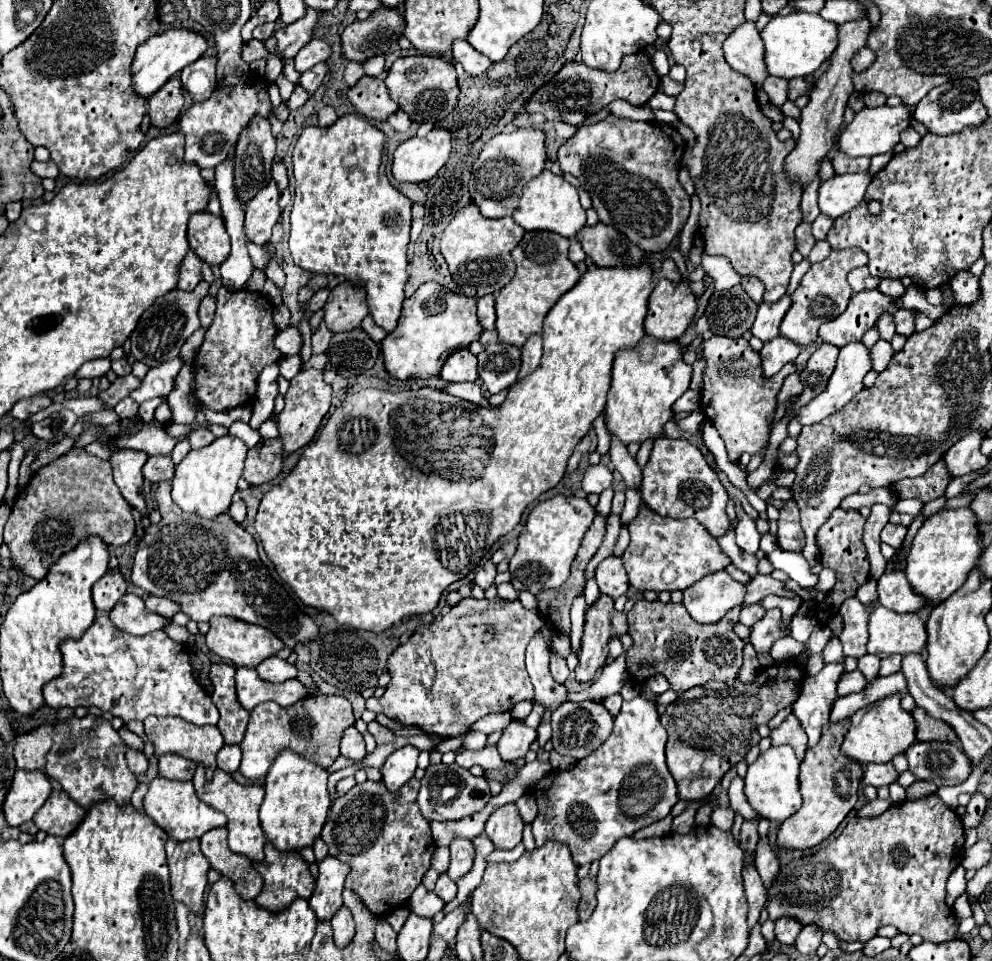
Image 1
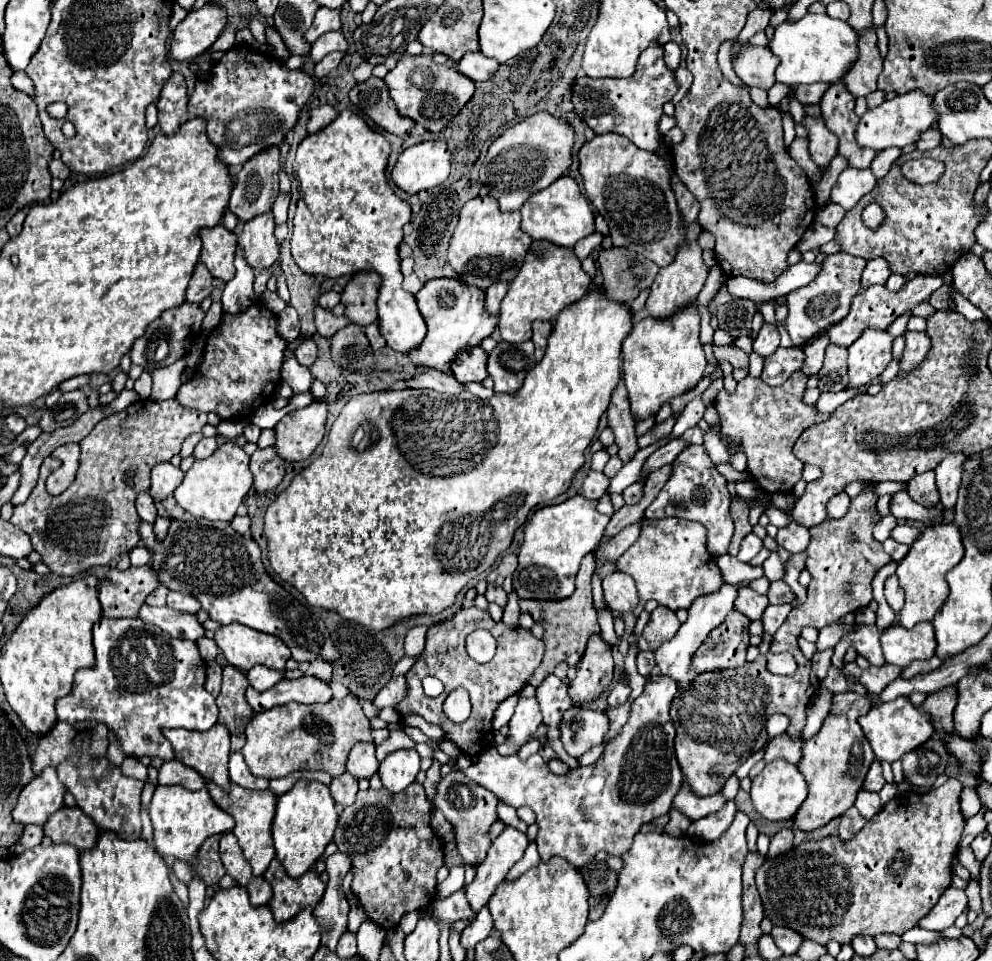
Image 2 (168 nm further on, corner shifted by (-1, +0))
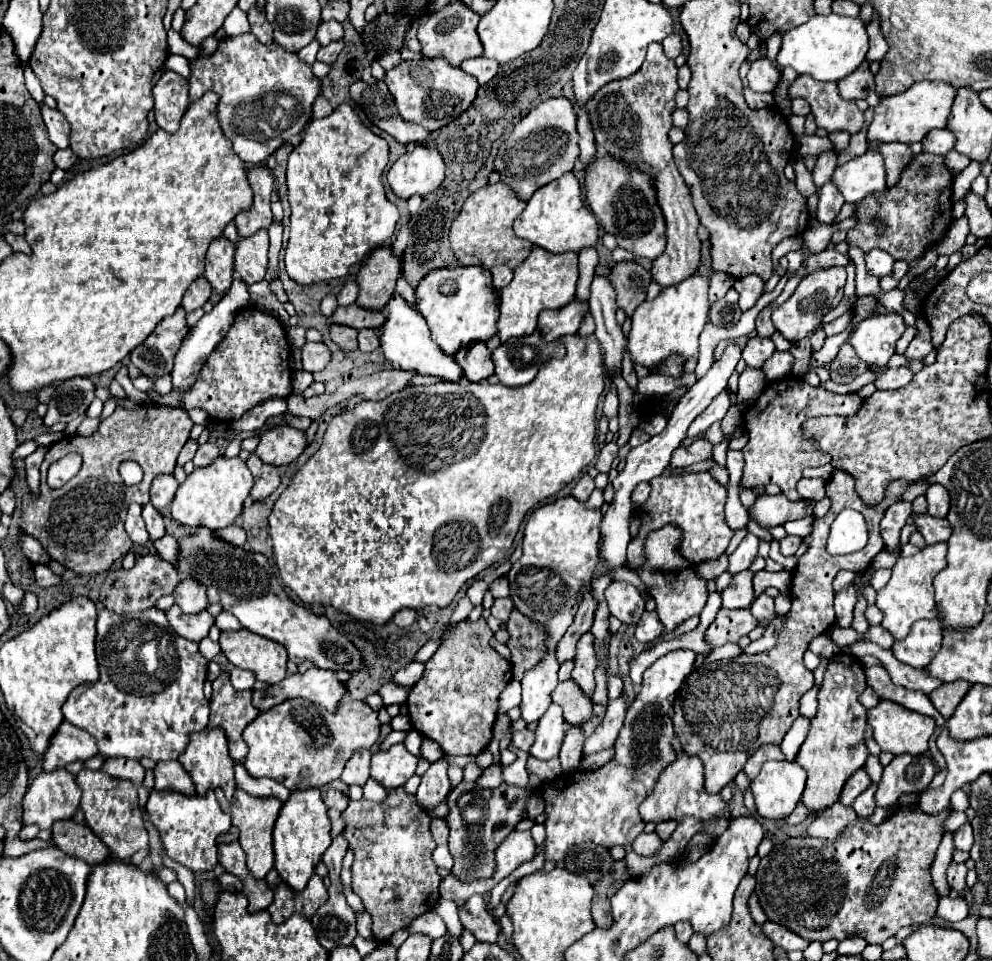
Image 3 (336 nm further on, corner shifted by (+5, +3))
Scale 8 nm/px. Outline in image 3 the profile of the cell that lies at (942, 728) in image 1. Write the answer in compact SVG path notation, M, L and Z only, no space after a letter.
M955 680L955 682L945 682L941 684L935 692L929 694L933 706L941 712L941 716L947 720L951 718L951 714L955 712L957 704L961 702L961 698L965 696L965 692L969 690L971 684L967 684L965 680Z

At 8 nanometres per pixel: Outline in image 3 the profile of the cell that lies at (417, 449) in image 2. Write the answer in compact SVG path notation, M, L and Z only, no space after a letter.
M575 332L571 336L561 336L561 342L567 354L563 358L549 358L539 368L535 380L527 386L507 388L503 384L493 386L489 382L439 382L433 386L409 386L405 390L393 392L385 400L361 400L355 404L355 408L339 412L329 422L321 448L293 476L291 484L275 500L269 514L269 536L273 538L275 564L283 584L291 588L305 604L329 604L357 620L385 624L395 612L403 608L425 610L429 606L449 606L467 580L477 576L481 570L499 564L507 556L525 514L541 500L557 494L563 486L567 486L595 456L595 408L605 388L603 350L599 348L599 340L595 340L593 334L581 336Z

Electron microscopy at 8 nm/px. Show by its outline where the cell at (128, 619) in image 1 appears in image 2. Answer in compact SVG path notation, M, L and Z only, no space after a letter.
M141 607L139 617L147 623L157 625L171 637L181 637L189 641L197 641L205 635L205 627L197 621L197 615L185 611L173 611L171 607Z

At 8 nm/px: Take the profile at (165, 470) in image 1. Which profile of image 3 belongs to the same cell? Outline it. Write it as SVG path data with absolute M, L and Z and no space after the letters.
M159 474L155 476L153 484L151 484L151 504L157 510L163 510L175 496L179 482L175 480L173 474Z

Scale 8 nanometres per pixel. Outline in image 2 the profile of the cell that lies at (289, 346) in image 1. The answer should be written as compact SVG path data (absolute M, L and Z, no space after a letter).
M305 339L297 349L295 349L295 355L297 355L297 361L305 367L311 367L317 359L317 345L309 339Z

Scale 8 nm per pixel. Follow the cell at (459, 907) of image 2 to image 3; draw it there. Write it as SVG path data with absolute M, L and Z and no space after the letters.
M475 894L471 896L461 908L459 908L459 920L463 924L465 930L473 932L473 936L479 942L497 942L497 924L493 922L493 918L489 916L483 896Z

